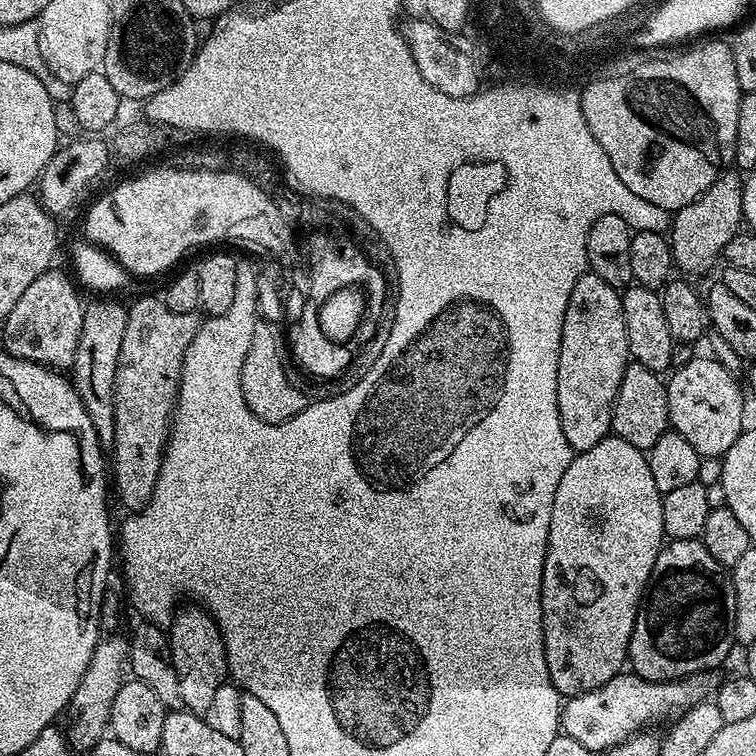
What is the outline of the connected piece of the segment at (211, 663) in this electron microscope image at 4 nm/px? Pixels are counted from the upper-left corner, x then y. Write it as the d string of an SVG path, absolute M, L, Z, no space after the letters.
M199 606L188 607L192 608L181 607L173 615L168 632L168 645L172 651L172 665L178 674L178 690L182 690L184 708L196 716L207 717L218 686L222 686L229 679L228 655L224 636L216 625L216 619Z

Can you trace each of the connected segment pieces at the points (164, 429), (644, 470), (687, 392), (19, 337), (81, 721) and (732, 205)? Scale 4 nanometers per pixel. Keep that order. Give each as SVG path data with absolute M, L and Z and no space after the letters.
M159 295L144 296L141 300L134 301L128 308L126 338L122 342L122 350L118 358L118 374L114 378L114 442L110 445L110 472L114 477L115 499L117 496L128 507L127 511L129 513L139 512L140 509L146 506L146 502L150 502L150 498L154 494L154 486L158 482L158 474L164 457L164 448L168 444L168 434L172 427L172 414L176 411L176 396L180 393L180 375L186 358L186 350L190 346L190 342L194 342L194 334L198 334L201 323L201 317L196 312L170 310L170 306L166 306Z
M609 434L598 446L573 455L566 474L562 474L562 482L558 482L558 494L554 494L554 514L550 514L550 538L542 574L546 666L550 670L550 682L554 682L561 697L594 690L610 682L625 667L644 589L665 543L662 493L654 486L647 455L641 449Z
M694 358L690 362L686 362L686 366L677 368L677 369L675 369L675 371L673 371L671 373L671 376L673 375L672 381L669 379L666 384L666 387L668 389L668 422L669 422L669 425L671 425L671 427L674 429L674 431L676 431L678 434L682 434L682 438L686 438L686 442L690 442L690 446L694 446L694 450L698 450L698 454L700 455L701 458L708 458L708 456L716 456L716 458L722 458L725 454L728 453L728 451L730 450L730 446L734 446L734 442L738 442L740 433L743 432L746 427L746 421L744 421L744 396L745 396L745 393L742 391L742 388L741 388L742 393L740 393L740 388L738 385L736 385L737 377L735 375L733 375L733 373L728 372L726 370L726 366L722 366L721 364L719 364L715 358L707 358L707 359L708 360L700 360L700 358Z
M59 267L47 268L30 287L18 298L14 310L3 317L3 351L23 360L40 364L53 370L71 369L74 354L78 354L78 334L82 334L85 297L80 297L81 289L77 281L67 272L59 272Z
M108 634L97 642L90 658L90 666L86 666L86 674L82 674L82 682L78 682L78 690L74 690L74 698L66 709L66 739L73 753L86 754L99 740L105 739L110 728L110 706L114 706L114 694L118 694L126 679L127 664L128 640L125 637L120 637L120 634Z
M725 170L690 206L682 206L670 220L672 262L685 277L696 278L708 272L724 255L730 238L739 236L744 224L744 181L736 170Z

